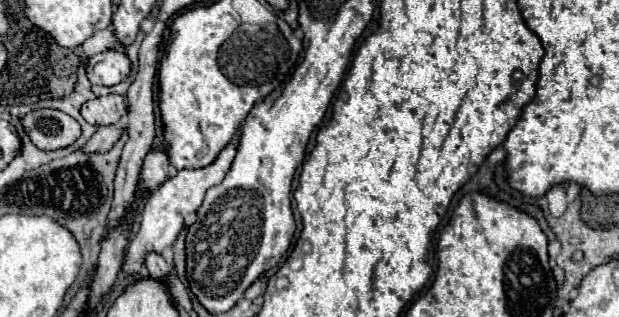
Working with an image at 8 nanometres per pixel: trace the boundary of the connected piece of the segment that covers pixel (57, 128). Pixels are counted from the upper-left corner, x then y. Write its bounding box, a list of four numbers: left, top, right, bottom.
[22,110,82,150]

